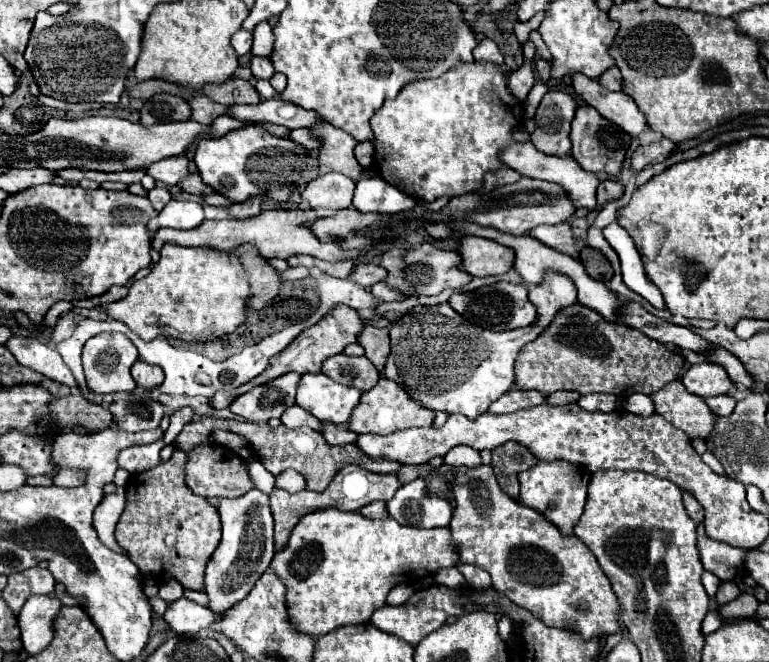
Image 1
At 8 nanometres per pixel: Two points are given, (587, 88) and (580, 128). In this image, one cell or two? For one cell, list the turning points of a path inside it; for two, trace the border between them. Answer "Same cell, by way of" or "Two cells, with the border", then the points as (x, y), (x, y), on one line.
Two cells, with the border (587, 105), (595, 108), (603, 118), (606, 118), (609, 122), (614, 122), (631, 136)

